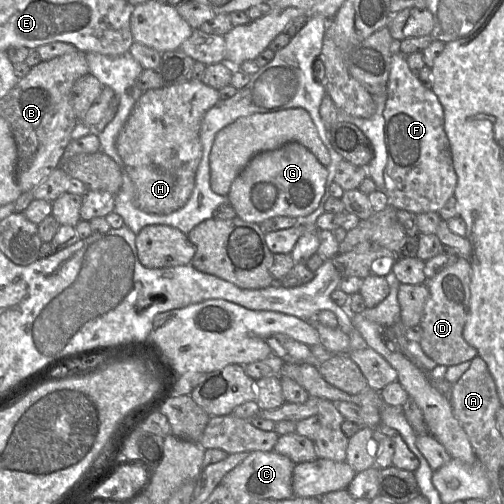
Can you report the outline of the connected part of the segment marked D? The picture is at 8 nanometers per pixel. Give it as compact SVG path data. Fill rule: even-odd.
M458 256L454 265L427 279L429 298L424 306L419 325L422 337L419 344L425 354L439 365L453 366L471 361L477 350L463 338L463 328L470 309L471 264L469 259Z

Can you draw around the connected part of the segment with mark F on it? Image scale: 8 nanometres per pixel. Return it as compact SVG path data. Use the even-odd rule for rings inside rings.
M394 40L394 53L391 57L391 70L387 85L387 101L383 112L388 158L384 170L386 195L389 205L396 209L407 210L416 215L428 212L438 213L451 197L455 197L457 187L450 143L444 129L444 110L436 94L426 88L418 76L411 72L406 57L407 55L400 52L400 41Z

